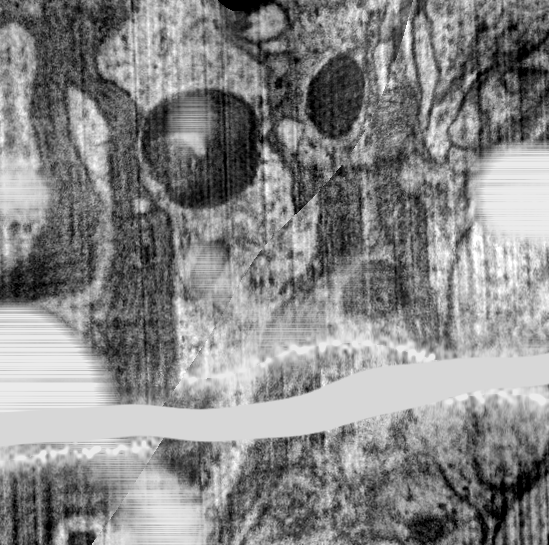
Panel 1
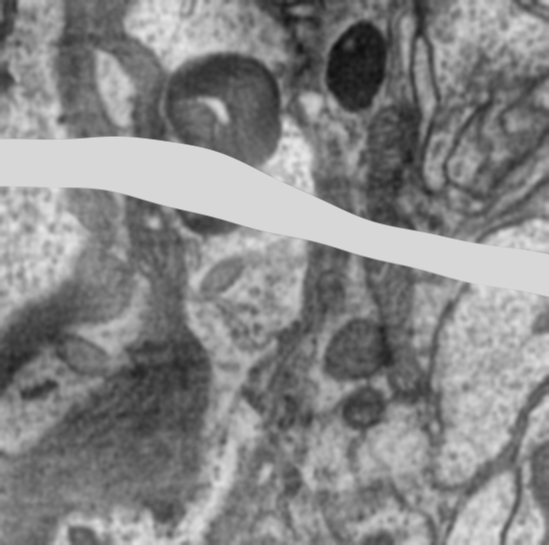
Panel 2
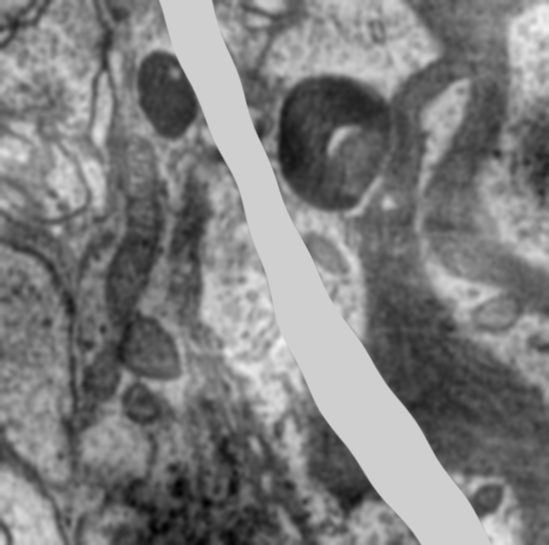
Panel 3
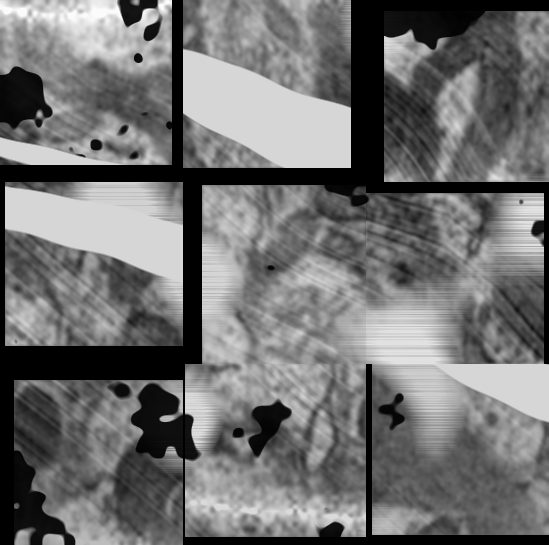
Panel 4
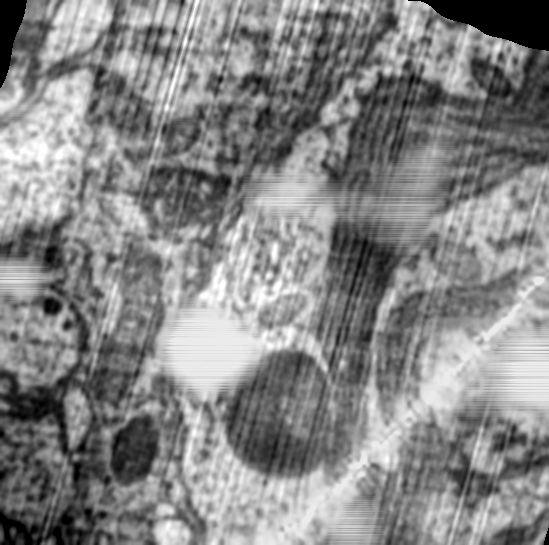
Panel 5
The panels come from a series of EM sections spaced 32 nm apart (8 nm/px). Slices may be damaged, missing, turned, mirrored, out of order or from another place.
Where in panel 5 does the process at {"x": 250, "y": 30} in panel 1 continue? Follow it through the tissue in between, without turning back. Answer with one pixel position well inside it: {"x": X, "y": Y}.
{"x": 169, "y": 533}

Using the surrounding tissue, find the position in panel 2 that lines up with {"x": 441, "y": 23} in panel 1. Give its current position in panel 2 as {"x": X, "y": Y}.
{"x": 442, "y": 49}

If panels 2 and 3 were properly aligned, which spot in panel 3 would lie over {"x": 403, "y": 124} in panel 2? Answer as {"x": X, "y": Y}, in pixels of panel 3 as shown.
{"x": 124, "y": 153}

